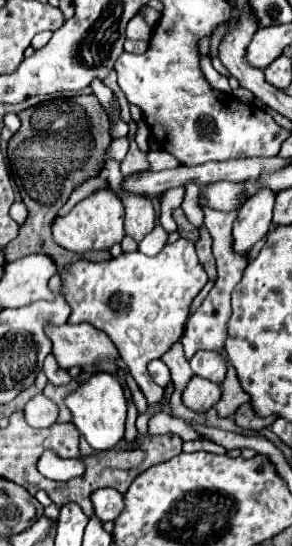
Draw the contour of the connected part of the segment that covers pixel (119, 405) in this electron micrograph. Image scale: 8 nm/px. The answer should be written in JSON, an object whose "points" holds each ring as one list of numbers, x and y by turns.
{"points":[[97,371,93,373,87,381,79,383,79,387,75,391,71,391,63,403,67,405,67,409,73,415,73,423,75,427,81,431,83,439,95,449,95,451,103,451,103,449,111,449,123,435,125,435,125,419,127,419,127,405,125,405,125,397,123,397,123,389,117,383,117,379,113,379,113,375,105,373,105,371]]}

